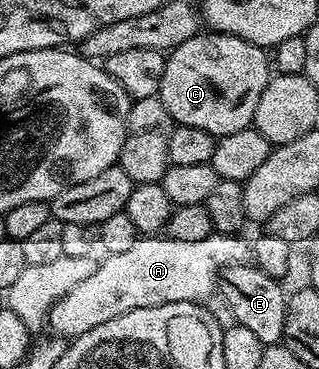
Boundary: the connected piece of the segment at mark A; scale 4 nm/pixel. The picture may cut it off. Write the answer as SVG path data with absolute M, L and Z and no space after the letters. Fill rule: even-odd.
M164 234L138 238L135 246L123 254L108 254L102 259L91 278L83 278L75 290L63 294L49 312L47 328L54 337L76 338L87 334L111 318L131 310L163 306L175 302L205 302L219 288L219 277L226 268L248 264L251 244L240 235L214 234L199 242L175 242Z

